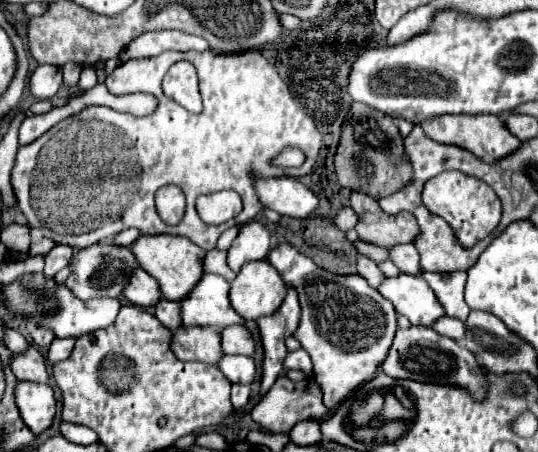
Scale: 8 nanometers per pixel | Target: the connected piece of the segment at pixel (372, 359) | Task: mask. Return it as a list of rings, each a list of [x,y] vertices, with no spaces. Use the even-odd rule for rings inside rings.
[[[285,242],[277,244],[269,254],[269,262],[279,270],[279,274],[287,282],[287,286],[293,286],[299,292],[301,322],[293,336],[309,352],[309,356],[313,360],[313,370],[315,370],[313,378],[317,380],[317,384],[323,390],[325,406],[333,410],[343,400],[347,400],[349,394],[353,394],[363,384],[367,384],[373,378],[373,374],[377,372],[377,368],[381,366],[381,360],[385,360],[385,356],[391,348],[393,336],[395,336],[395,330],[397,330],[395,308],[389,300],[379,296],[379,292],[373,290],[359,274],[337,276],[337,274],[325,272],[323,268],[317,268],[317,264],[313,264],[313,260],[309,260],[307,256],[301,256],[301,252],[297,252],[297,248],[293,248],[291,244],[285,244]]]

